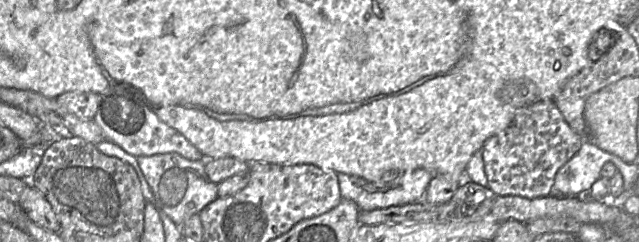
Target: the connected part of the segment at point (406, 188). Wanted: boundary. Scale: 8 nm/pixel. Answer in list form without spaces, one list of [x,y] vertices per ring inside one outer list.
[[[414,169],[403,173],[385,173],[381,180],[376,182],[344,173],[337,173],[337,176],[342,198],[354,201],[360,211],[373,211],[422,201],[433,178],[433,173],[426,169]]]

